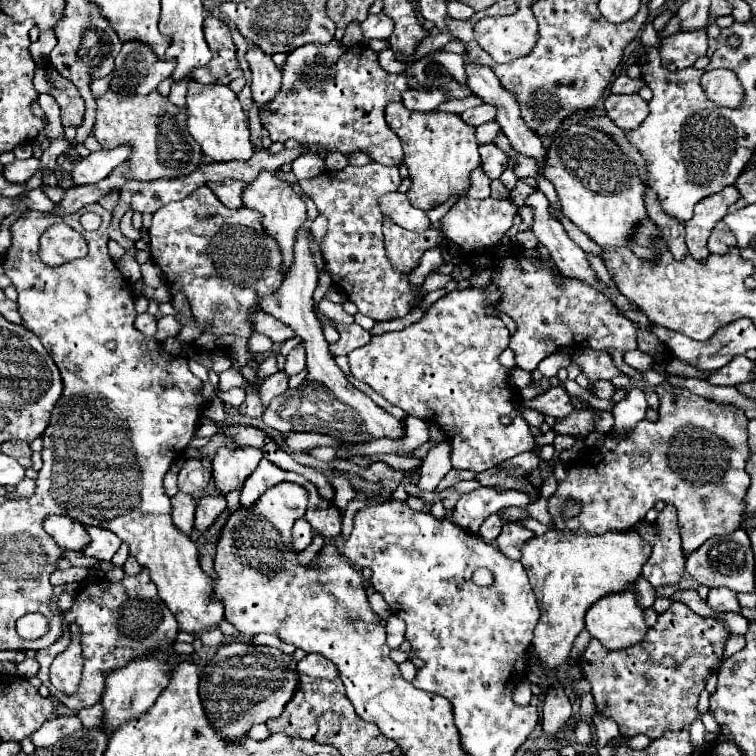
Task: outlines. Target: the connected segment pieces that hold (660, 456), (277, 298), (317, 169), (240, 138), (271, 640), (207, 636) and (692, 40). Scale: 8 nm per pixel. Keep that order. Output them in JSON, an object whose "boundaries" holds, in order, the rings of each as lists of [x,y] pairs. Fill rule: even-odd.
{"boundaries":[[[[656,386],[656,394],[660,398],[660,418],[656,422],[642,420],[618,444],[606,438],[604,446],[600,446],[598,452],[594,452],[592,456],[584,454],[582,458],[572,462],[572,466],[568,466],[568,478],[562,484],[558,484],[554,496],[548,498],[548,512],[552,514],[552,520],[558,530],[586,530],[594,536],[606,532],[626,532],[632,526],[636,526],[642,520],[642,516],[646,516],[646,512],[654,508],[658,500],[672,504],[678,510],[684,554],[694,552],[708,538],[726,536],[740,526],[744,514],[744,494],[750,486],[750,476],[744,470],[746,460],[750,456],[746,428],[748,418],[742,410],[734,406],[716,404],[678,386],[672,386],[668,392],[666,386]],[[566,500],[576,502],[580,508],[574,518],[566,518],[562,514]]],[[[300,226],[298,238],[294,244],[294,262],[286,274],[286,280],[282,286],[260,300],[260,308],[266,314],[272,314],[280,322],[286,322],[296,336],[302,338],[302,346],[306,350],[306,366],[308,366],[308,376],[298,386],[296,390],[288,390],[286,398],[274,398],[270,406],[264,410],[262,420],[278,430],[278,432],[318,432],[318,434],[328,434],[336,440],[352,440],[360,442],[366,438],[402,438],[404,436],[404,426],[400,420],[384,412],[380,406],[376,406],[364,392],[354,388],[344,372],[336,366],[332,354],[330,354],[330,344],[324,338],[320,320],[314,314],[314,288],[318,280],[318,270],[314,264],[314,256],[310,250],[308,242],[308,230]]],[[[302,154],[302,158],[296,158],[296,160],[292,162],[292,172],[296,174],[298,180],[314,178],[314,176],[318,176],[318,174],[324,172],[324,162],[322,162],[322,158],[318,158],[318,156]]],[[[190,80],[188,94],[186,94],[186,106],[188,106],[188,132],[200,144],[206,156],[214,158],[216,162],[248,160],[252,156],[254,146],[250,142],[248,118],[242,110],[238,96],[230,90],[230,86],[222,86],[222,84],[202,86]]],[[[256,634],[256,636],[252,636],[248,642],[254,642],[254,646],[274,646],[274,648],[286,652],[286,654],[292,654],[292,652],[296,650],[296,646],[278,640],[274,634]]],[[[210,630],[210,632],[202,632],[200,640],[202,640],[204,646],[216,648],[216,646],[222,646],[224,644],[224,634],[220,630]]],[[[708,26],[702,30],[690,30],[690,32],[676,32],[672,36],[666,36],[660,44],[662,54],[662,66],[668,70],[680,70],[694,66],[694,62],[700,56],[706,56],[708,50]]]]}

